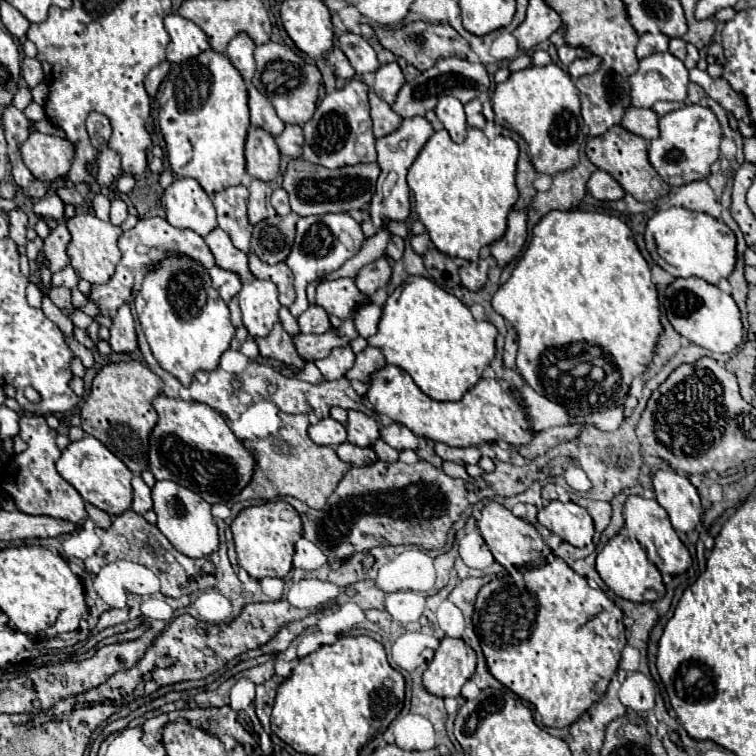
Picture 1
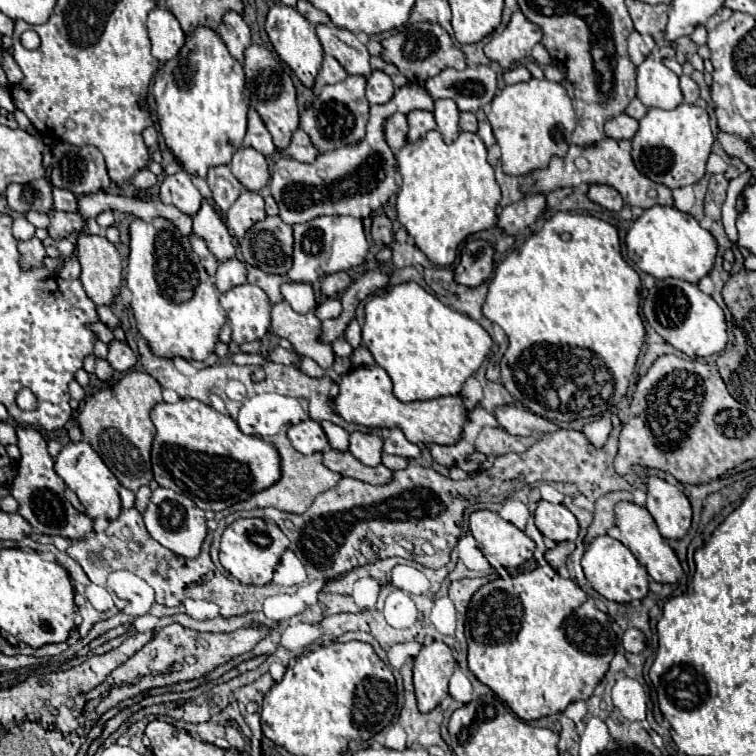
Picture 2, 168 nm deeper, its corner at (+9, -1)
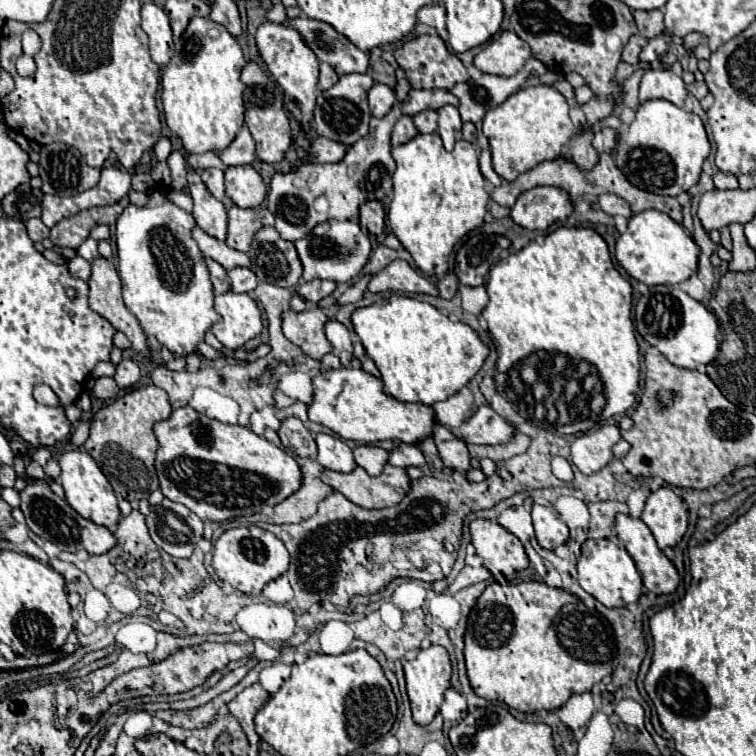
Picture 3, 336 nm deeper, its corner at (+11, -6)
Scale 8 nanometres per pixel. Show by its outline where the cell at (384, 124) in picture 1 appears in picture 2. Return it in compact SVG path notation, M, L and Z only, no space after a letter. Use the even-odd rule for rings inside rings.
M396 112L384 122L384 136L392 152L396 154L406 144L406 116Z

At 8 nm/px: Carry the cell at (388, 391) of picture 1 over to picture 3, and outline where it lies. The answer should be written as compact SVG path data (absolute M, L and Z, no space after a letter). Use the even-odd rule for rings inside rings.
M340 367L320 371L314 379L314 395L308 407L308 419L332 429L342 439L376 443L376 441L402 441L402 443L420 443L432 435L434 411L428 405L420 403L402 403L396 397L384 393L384 383L364 369Z

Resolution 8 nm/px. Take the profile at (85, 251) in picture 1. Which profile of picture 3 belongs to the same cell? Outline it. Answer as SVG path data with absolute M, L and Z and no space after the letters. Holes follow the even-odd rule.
M98 257L92 263L92 277L88 285L92 311L104 317L116 331L122 331L130 339L136 353L140 353L144 359L152 359L152 351L138 319L126 309L122 301L122 287L116 267L108 259Z

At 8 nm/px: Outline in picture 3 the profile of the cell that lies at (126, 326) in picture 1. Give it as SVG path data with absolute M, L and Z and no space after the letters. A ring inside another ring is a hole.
M122 361L118 367L116 367L116 375L114 375L114 381L118 383L120 389L128 389L132 385L136 385L140 381L140 369L134 361Z

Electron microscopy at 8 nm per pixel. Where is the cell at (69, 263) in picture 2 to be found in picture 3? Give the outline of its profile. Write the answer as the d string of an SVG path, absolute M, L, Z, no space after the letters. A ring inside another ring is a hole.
M78 255L68 261L68 269L72 271L72 275L76 275L76 277L80 277L84 281L88 281L90 279L90 273L92 273L92 265L86 259L78 257Z

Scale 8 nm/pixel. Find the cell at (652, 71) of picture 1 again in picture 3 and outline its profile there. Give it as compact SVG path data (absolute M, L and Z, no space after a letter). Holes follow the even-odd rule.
M648 69L640 83L640 101L648 101L648 99L666 99L682 107L686 101L684 81L678 75L674 75L670 69L664 71Z

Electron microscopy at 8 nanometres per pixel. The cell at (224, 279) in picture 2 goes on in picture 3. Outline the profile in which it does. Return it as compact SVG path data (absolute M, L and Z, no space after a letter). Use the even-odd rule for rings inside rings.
M236 267L228 275L230 275L230 283L232 283L234 293L252 293L258 285L258 277L246 267Z

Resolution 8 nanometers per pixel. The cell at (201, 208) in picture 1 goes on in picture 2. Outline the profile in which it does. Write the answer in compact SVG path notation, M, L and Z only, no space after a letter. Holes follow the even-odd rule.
M184 170L176 172L174 176L166 176L162 180L158 188L158 200L176 206L180 212L188 216L196 216L202 206L202 196Z

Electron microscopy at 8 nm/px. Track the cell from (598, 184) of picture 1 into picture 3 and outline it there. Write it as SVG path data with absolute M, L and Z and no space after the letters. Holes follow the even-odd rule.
M606 193L606 195L600 195L598 197L598 205L600 205L600 209L604 211L604 213L608 213L608 215L622 215L622 217L632 217L632 209L630 209L630 205L622 199L622 197L618 197L618 195L612 195L612 193Z

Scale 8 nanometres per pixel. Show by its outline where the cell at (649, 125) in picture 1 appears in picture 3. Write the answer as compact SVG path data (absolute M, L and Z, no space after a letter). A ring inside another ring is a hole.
M602 129L598 133L594 133L594 139L592 139L592 147L598 151L598 153L608 153L616 147L616 135L612 129Z

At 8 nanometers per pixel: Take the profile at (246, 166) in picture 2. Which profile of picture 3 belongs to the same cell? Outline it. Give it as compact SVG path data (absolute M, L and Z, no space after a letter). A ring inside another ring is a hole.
M250 165L228 167L224 185L230 201L242 209L256 209L266 199L266 185L260 173Z

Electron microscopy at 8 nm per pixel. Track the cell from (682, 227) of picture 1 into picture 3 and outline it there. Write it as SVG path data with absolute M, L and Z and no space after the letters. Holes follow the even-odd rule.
M646 209L628 219L628 229L616 239L616 261L636 281L650 285L678 285L686 281L698 267L698 245L694 239L672 221L668 215L656 209Z

